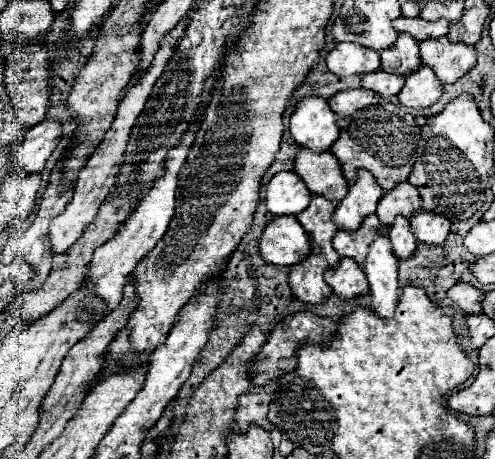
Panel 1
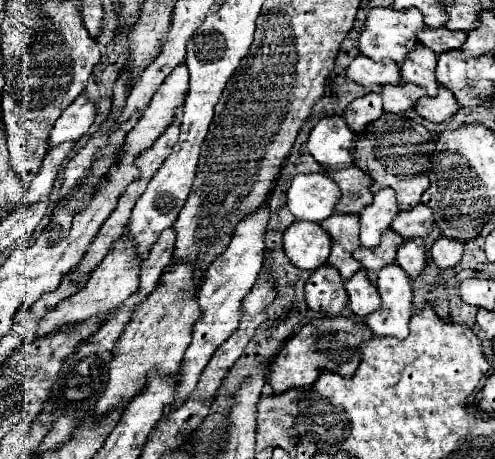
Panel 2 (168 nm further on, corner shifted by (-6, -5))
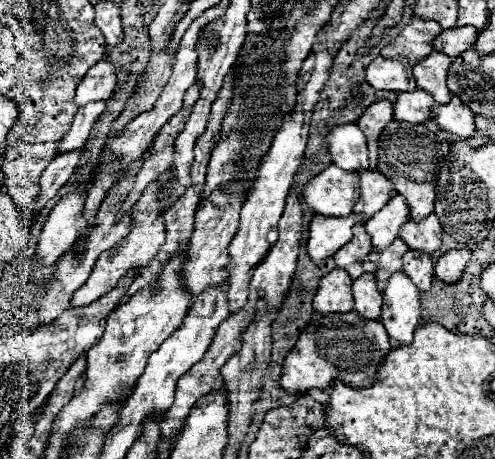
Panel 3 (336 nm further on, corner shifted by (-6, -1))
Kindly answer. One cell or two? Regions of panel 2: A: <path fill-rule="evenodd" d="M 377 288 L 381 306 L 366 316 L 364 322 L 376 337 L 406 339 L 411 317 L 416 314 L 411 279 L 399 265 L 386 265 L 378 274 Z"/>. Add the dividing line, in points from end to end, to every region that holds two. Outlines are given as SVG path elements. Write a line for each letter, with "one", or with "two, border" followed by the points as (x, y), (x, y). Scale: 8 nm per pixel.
A: one

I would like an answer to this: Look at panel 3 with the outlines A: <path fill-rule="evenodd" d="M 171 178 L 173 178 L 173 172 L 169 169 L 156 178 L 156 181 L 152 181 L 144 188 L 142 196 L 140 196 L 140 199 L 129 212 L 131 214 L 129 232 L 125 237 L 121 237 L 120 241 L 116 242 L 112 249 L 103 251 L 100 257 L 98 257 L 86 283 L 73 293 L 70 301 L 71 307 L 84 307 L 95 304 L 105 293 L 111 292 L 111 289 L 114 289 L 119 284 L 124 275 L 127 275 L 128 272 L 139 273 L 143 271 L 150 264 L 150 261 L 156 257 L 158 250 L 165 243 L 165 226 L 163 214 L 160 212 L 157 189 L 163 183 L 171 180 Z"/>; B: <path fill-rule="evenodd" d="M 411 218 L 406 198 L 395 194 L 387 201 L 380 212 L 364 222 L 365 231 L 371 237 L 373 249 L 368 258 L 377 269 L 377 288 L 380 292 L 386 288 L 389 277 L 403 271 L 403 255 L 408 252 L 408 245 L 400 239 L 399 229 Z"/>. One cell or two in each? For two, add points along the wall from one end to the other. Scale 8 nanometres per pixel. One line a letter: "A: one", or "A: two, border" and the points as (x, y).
A: one
B: two, border (399, 236), (383, 249), (373, 248)

